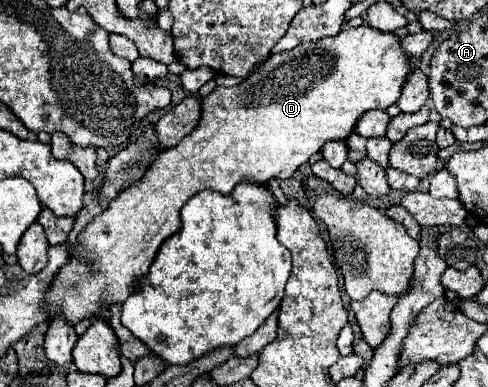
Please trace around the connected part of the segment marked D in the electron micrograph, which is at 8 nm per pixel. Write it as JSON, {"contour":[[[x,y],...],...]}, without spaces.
{"contour":[[[361,24],[357,28],[343,28],[333,38],[305,42],[289,52],[273,54],[261,70],[251,72],[239,86],[217,86],[201,100],[203,114],[197,128],[177,146],[161,152],[145,178],[121,192],[121,196],[117,196],[117,200],[113,200],[105,212],[95,216],[85,232],[79,234],[77,246],[71,246],[71,262],[59,270],[53,288],[47,294],[51,318],[63,312],[71,324],[77,324],[83,318],[99,314],[101,304],[109,308],[111,304],[125,302],[135,284],[133,280],[147,274],[163,240],[181,228],[179,212],[191,196],[205,188],[227,196],[233,186],[243,180],[265,184],[271,178],[291,178],[293,172],[319,152],[325,142],[347,138],[363,112],[385,110],[395,104],[409,72],[411,60],[401,50],[401,38]]]}

